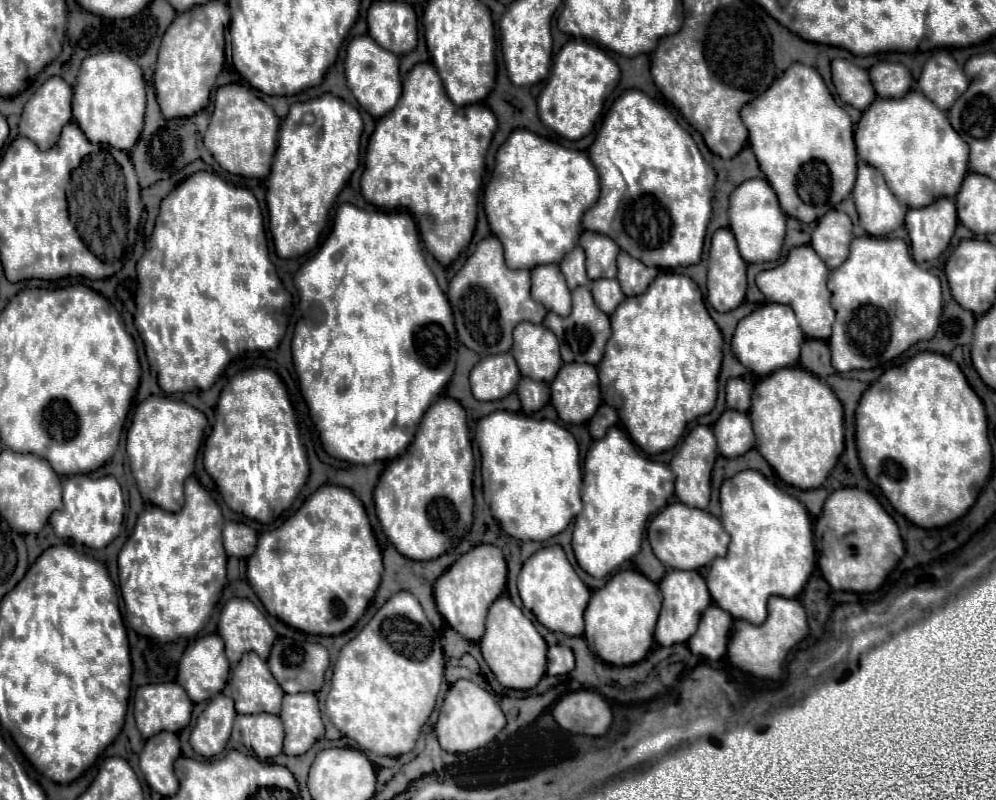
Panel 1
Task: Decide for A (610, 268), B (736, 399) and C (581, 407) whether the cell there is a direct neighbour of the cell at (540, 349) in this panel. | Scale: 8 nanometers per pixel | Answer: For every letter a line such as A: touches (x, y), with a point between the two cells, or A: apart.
A: apart
B: apart
C: touches (556, 374)

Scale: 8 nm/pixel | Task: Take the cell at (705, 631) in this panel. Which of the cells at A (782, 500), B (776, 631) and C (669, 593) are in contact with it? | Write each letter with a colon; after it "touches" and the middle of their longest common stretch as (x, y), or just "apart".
A: touches (724, 610)
B: touches (728, 639)
C: touches (699, 622)

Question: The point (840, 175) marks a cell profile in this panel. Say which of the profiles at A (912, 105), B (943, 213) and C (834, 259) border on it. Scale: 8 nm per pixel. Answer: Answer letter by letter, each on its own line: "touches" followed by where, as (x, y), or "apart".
A: touches (855, 144)
B: apart
C: touches (825, 214)

